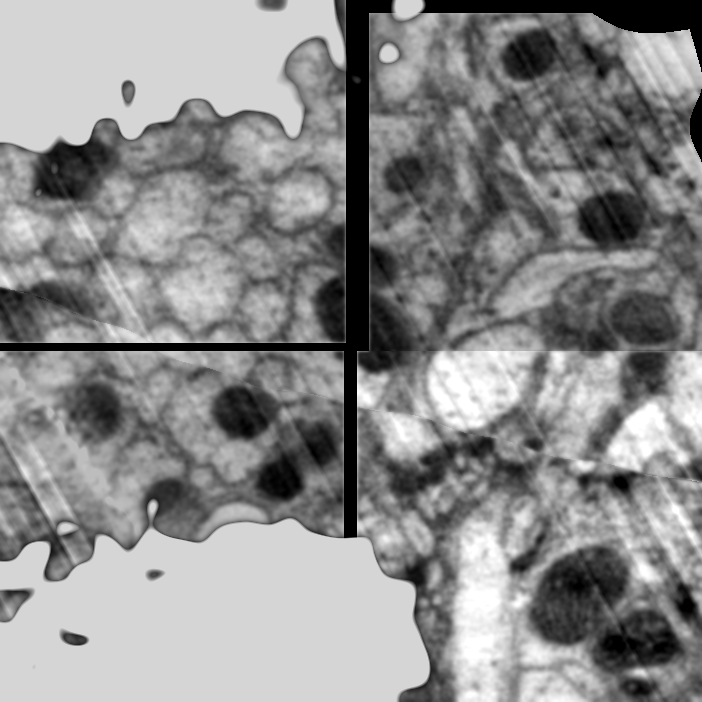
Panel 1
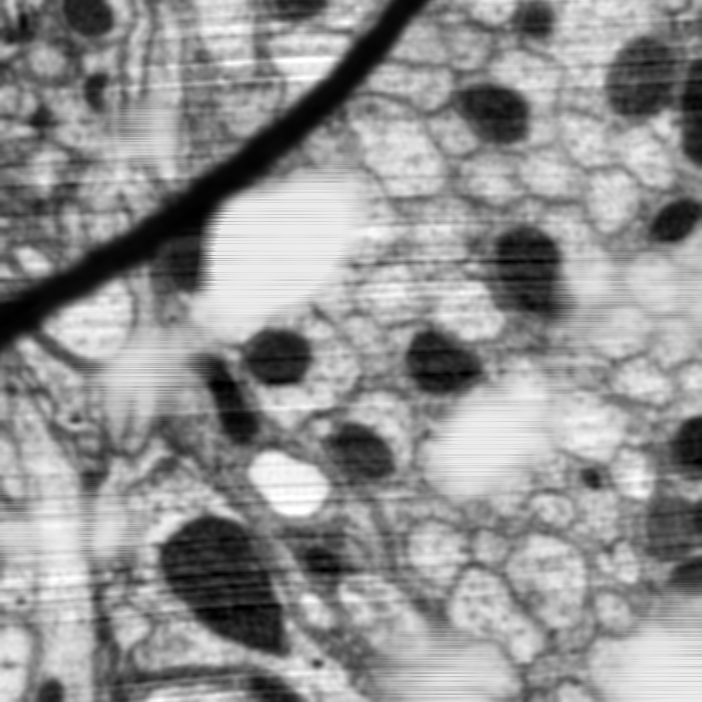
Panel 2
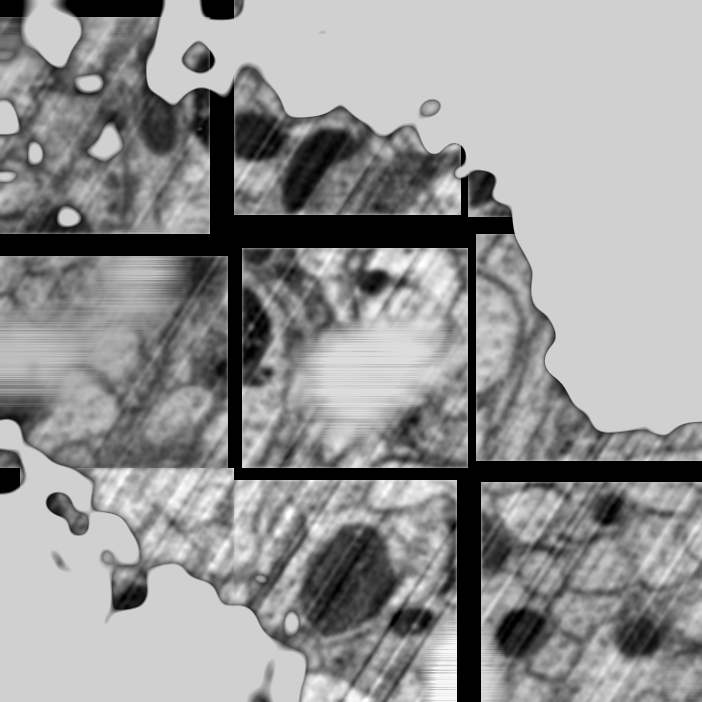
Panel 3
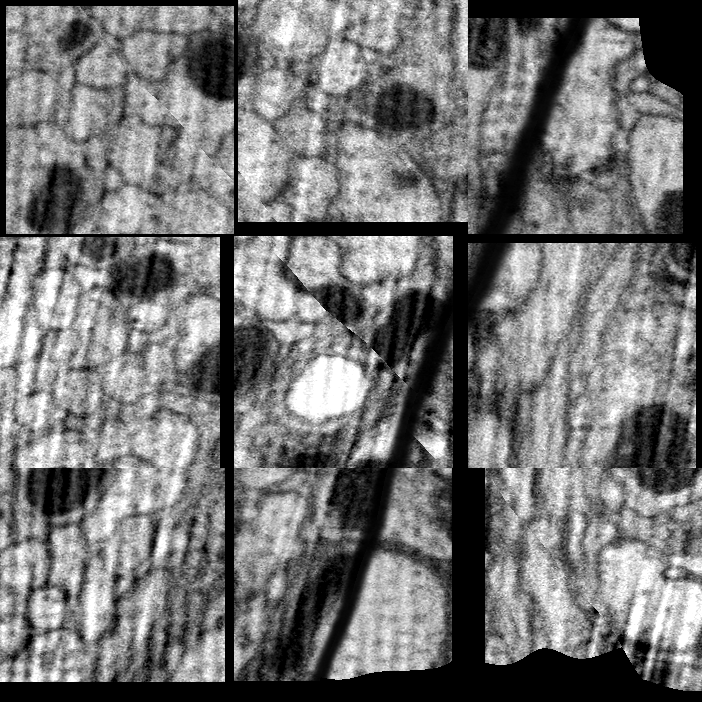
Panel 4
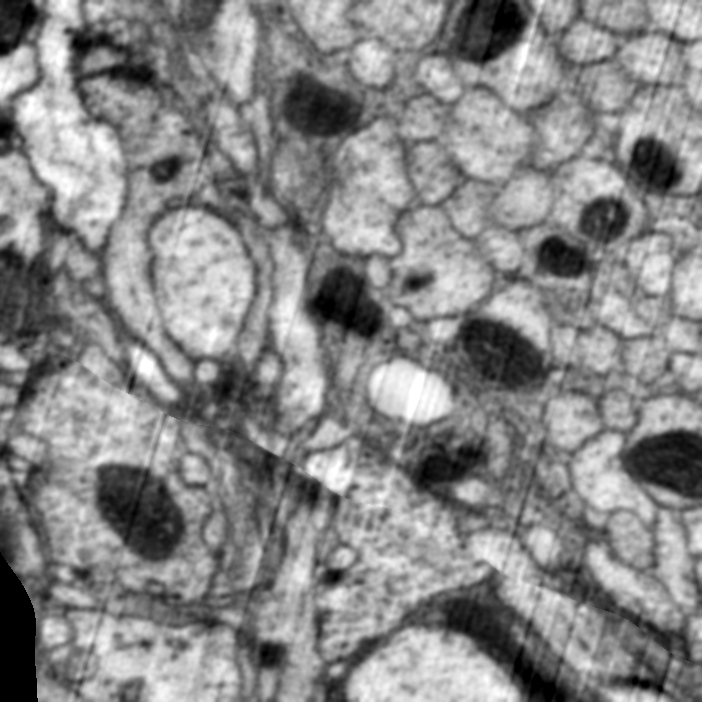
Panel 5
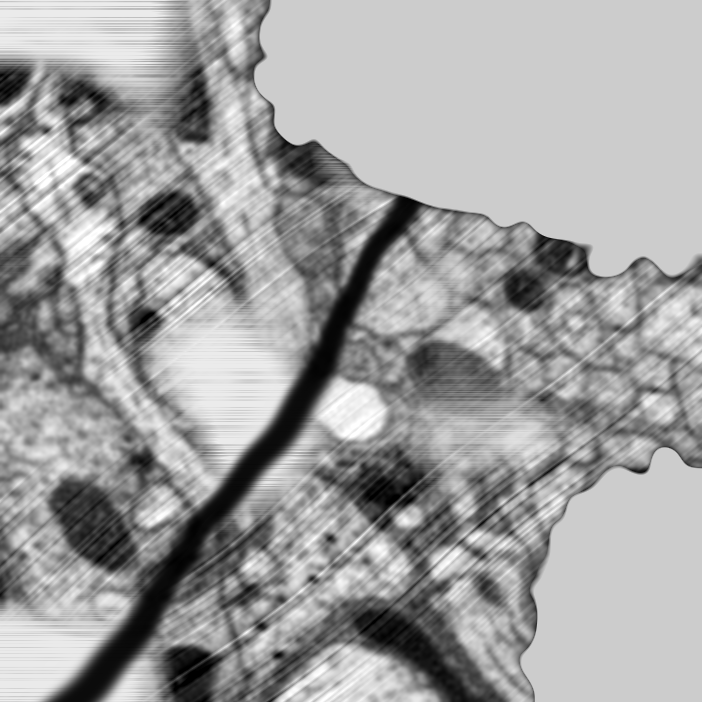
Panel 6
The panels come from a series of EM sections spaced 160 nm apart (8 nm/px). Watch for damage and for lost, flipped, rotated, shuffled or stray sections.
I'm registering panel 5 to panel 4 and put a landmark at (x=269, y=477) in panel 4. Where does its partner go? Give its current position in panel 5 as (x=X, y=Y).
(x=495, y=501)

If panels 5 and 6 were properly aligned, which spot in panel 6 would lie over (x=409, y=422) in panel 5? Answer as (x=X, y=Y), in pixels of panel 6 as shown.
(x=360, y=445)

